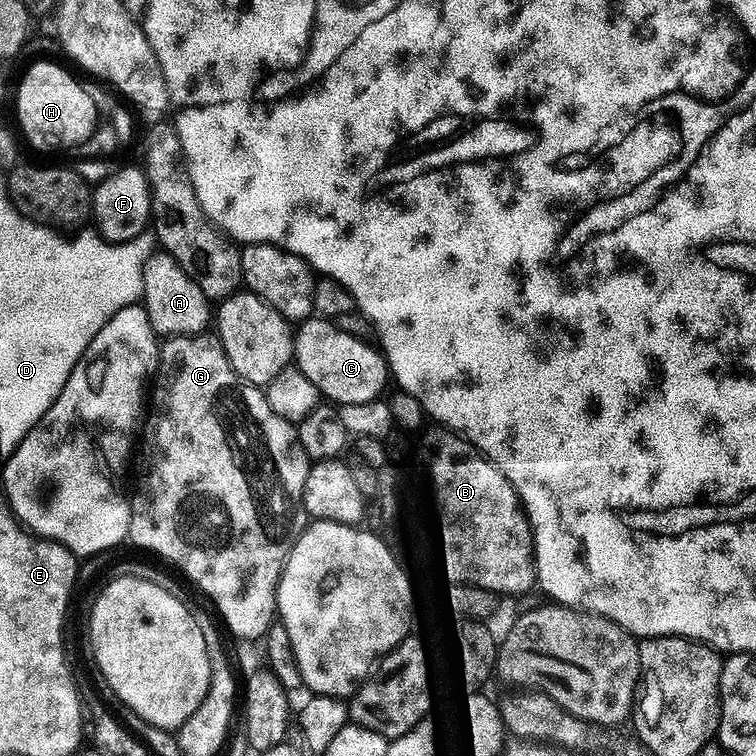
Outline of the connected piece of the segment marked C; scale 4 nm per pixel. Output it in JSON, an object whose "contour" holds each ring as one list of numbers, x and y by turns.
{"contour":[[328,318,299,321,294,332,294,364,318,386,321,397,336,406,375,400,390,384,388,361,383,355,369,341,346,334]]}

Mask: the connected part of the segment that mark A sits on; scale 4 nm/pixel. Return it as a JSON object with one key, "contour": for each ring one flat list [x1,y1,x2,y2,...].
{"contour":[[157,250,150,258,146,258,146,266,142,270,142,286,144,295,142,303,150,318,150,326,157,337,198,336,209,327,214,316,214,308,206,294,202,294,202,286,182,270,182,266,170,253]]}

